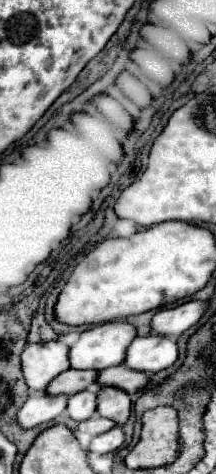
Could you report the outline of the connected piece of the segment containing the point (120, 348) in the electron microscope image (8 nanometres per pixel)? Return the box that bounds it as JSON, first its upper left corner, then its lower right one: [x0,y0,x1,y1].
[69,321,135,369]

